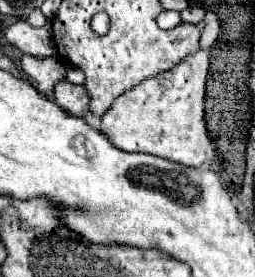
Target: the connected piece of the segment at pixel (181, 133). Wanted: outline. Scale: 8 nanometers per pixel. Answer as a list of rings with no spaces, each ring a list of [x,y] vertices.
[[[196,51],[188,55],[182,63],[172,67],[166,73],[160,73],[152,79],[142,81],[138,87],[122,93],[110,111],[102,117],[100,131],[110,139],[110,143],[128,153],[150,153],[158,155],[186,167],[200,167],[208,161],[216,159],[216,147],[208,137],[206,123],[204,123],[204,89],[206,89],[206,75],[208,75],[208,53]]]

